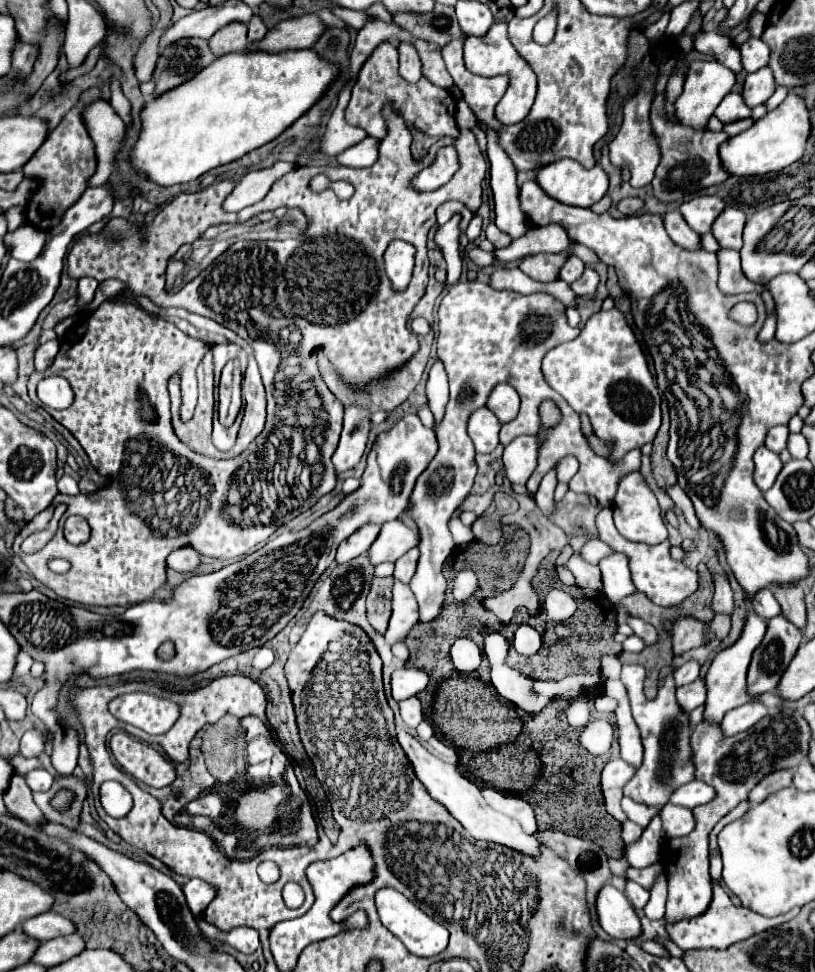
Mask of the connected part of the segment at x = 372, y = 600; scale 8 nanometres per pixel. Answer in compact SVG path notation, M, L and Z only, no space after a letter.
M391 578L373 580L367 596L367 620L379 634L385 634L391 616L391 586Z

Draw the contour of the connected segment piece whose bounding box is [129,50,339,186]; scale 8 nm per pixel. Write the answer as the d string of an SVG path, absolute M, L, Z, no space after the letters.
M285 50L277 54L237 52L219 56L189 82L183 82L181 86L145 102L139 114L141 132L129 156L131 164L139 174L145 174L157 186L191 182L207 170L233 162L243 154L275 140L323 96L337 72L339 68L335 64L321 60L313 50Z

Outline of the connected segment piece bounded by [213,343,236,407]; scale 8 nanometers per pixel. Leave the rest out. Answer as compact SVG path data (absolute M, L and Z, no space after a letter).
M220 343L217 344L217 346L213 346L213 352L215 352L216 350L216 352L214 353L214 366L216 371L214 372L215 407L218 407L218 385L221 376L221 371L225 366L225 364L228 362L228 356L225 356L225 344L229 344L229 348L231 348L231 354L232 354L232 348L234 348L232 346L236 345L235 343Z

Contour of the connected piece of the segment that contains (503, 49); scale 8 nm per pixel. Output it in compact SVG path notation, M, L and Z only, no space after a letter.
M495 22L485 38L467 38L463 46L463 60L465 68L477 76L509 76L509 88L495 109L495 115L501 124L517 124L527 116L535 100L537 78L527 62L511 46L505 22Z

